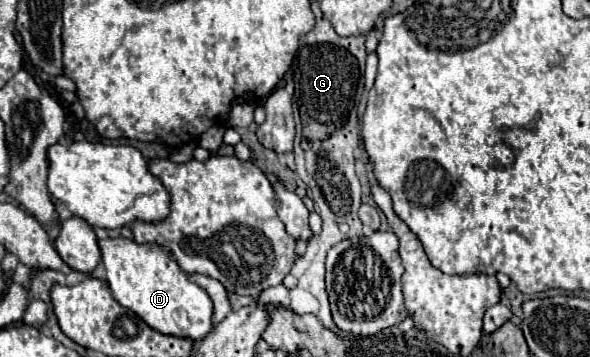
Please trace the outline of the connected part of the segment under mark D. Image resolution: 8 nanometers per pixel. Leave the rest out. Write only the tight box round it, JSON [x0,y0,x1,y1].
[99,235,213,341]

